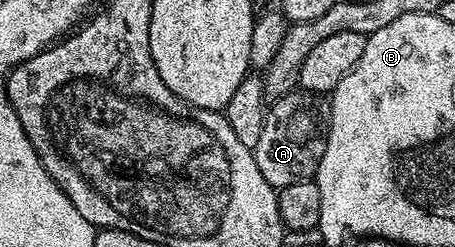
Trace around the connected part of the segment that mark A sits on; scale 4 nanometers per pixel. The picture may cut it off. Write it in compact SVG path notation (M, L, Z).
M295 92L273 99L265 111L263 131L253 148L256 168L276 188L313 179L328 148L330 104L321 94Z

